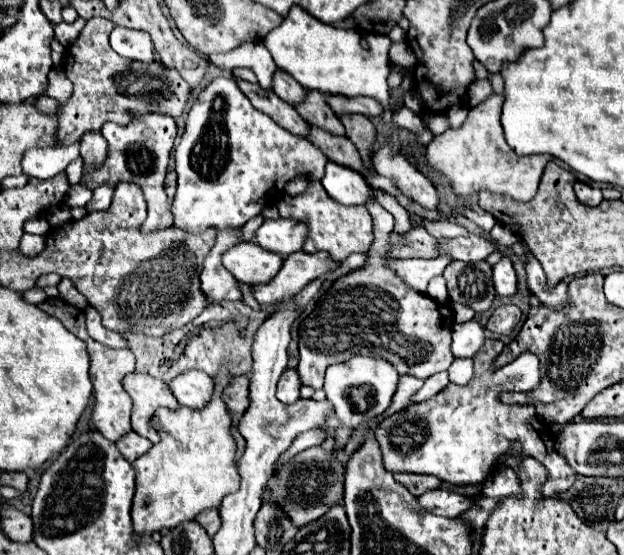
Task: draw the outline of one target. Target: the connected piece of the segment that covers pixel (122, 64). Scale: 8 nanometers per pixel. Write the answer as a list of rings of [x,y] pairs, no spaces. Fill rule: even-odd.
[[[92,18],[86,22],[78,40],[68,48],[70,70],[66,72],[66,76],[74,84],[74,94],[66,104],[58,104],[48,96],[40,96],[36,100],[36,108],[40,112],[58,114],[56,146],[76,144],[86,130],[100,130],[104,122],[116,122],[124,126],[134,116],[148,112],[164,112],[172,118],[178,118],[184,112],[192,86],[176,70],[164,68],[164,64],[160,62],[142,64],[118,56],[108,44],[112,28],[114,24],[106,18]]]

